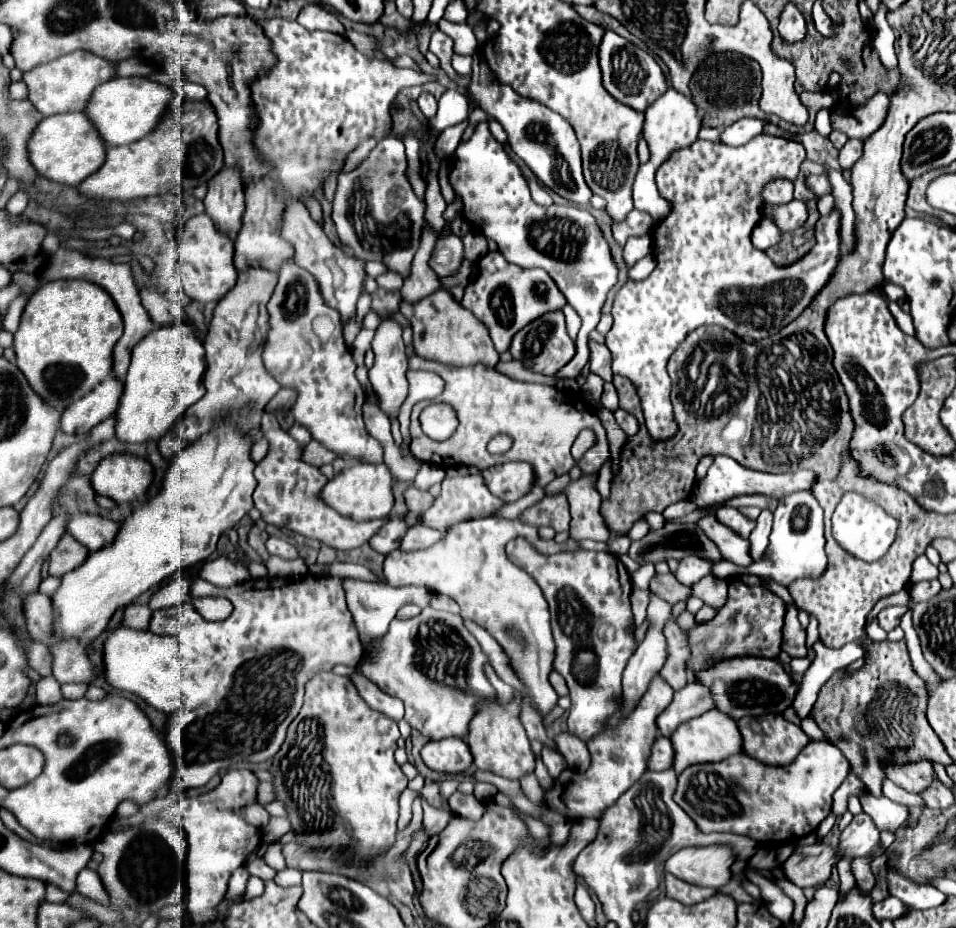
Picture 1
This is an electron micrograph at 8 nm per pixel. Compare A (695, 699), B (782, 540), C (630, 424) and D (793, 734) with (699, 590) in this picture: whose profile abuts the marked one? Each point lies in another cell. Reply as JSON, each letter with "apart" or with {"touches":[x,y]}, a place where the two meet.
{"A":"apart","B":{"touches":[717,576]},"C":"apart","D":"apart"}

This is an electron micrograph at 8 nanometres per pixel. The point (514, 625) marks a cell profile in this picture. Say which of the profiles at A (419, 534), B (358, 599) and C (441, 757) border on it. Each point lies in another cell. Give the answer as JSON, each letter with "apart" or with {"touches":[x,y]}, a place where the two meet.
{"A":{"touches":[426,547]},"B":{"touches":[410,585]},"C":"apart"}

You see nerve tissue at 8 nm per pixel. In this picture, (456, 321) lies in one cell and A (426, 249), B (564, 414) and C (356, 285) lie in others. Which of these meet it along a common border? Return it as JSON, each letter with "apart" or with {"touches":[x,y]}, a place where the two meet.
{"A":{"touches":[422,297]},"B":{"touches":[454,364]},"C":"apart"}

